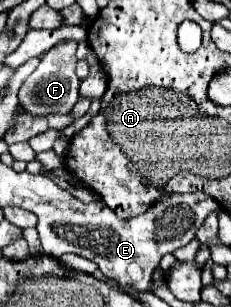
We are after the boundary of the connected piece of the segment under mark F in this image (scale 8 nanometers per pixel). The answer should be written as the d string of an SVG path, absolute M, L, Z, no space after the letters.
M66 40L50 48L40 66L26 78L18 90L18 102L24 114L28 116L50 116L50 114L70 114L74 104L80 98L80 78L76 76L76 42Z

